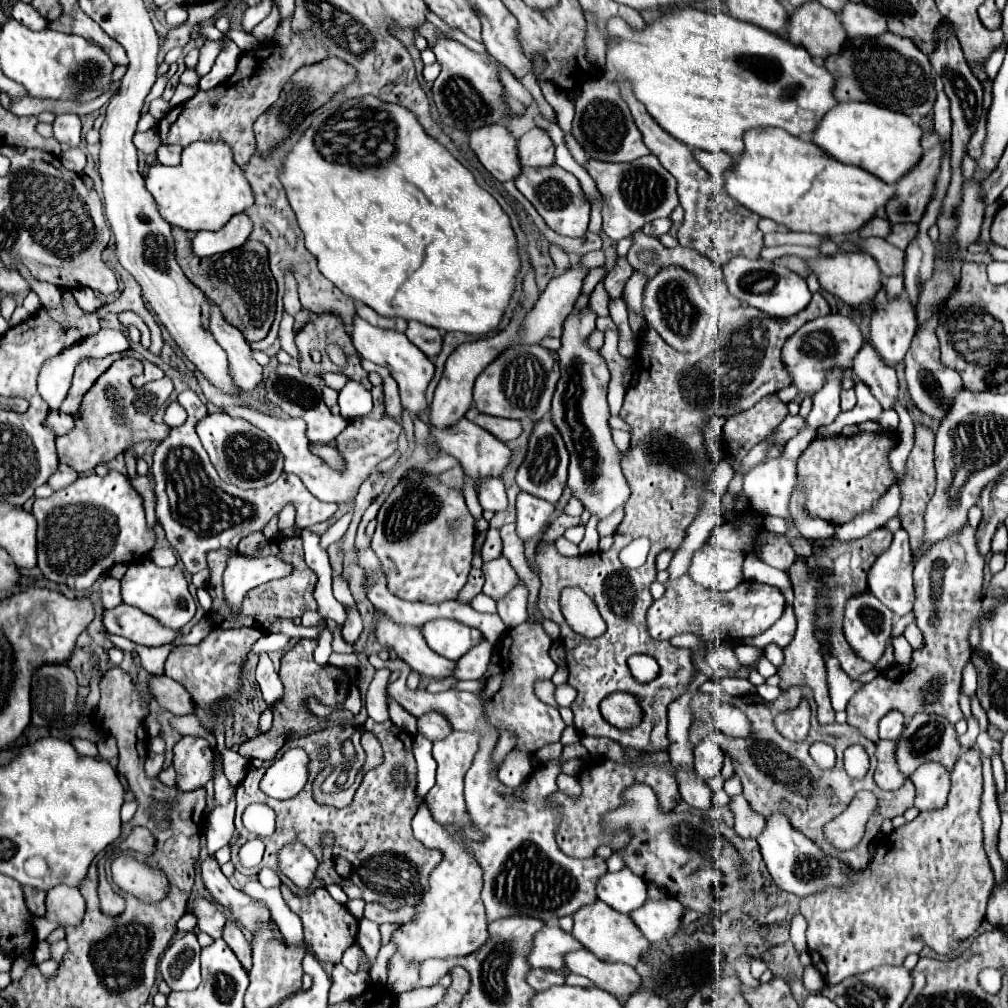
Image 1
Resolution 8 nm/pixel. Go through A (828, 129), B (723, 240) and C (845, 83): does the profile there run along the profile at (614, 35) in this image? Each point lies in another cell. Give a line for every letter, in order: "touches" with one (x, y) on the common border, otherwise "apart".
A: touches (820, 118)
B: touches (653, 119)
C: touches (832, 81)

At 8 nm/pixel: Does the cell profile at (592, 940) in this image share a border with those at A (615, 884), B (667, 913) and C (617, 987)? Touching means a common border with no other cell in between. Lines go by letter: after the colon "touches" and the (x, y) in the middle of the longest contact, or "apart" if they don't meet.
A: touches (611, 907)
B: touches (638, 929)
C: touches (613, 961)

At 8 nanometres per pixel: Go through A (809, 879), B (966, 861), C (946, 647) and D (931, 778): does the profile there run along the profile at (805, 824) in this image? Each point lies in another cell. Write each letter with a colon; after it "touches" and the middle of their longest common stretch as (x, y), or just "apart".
A: touches (809, 838)
B: touches (863, 867)
C: touches (860, 732)
D: touches (914, 790)

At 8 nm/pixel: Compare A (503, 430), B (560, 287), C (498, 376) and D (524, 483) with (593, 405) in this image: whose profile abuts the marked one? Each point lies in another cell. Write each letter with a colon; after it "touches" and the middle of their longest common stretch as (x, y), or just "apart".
A: apart
B: touches (563, 325)
C: touches (557, 382)
D: touches (565, 444)

